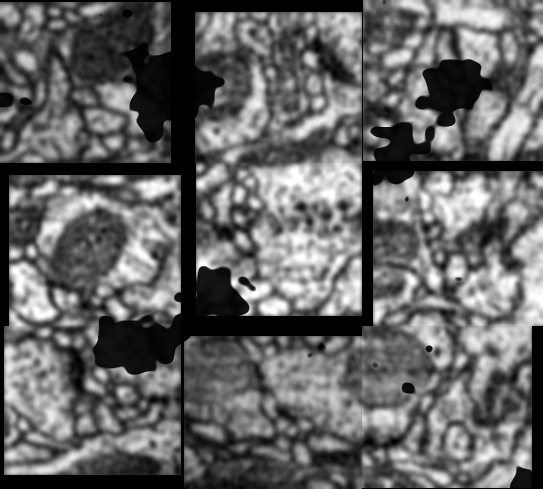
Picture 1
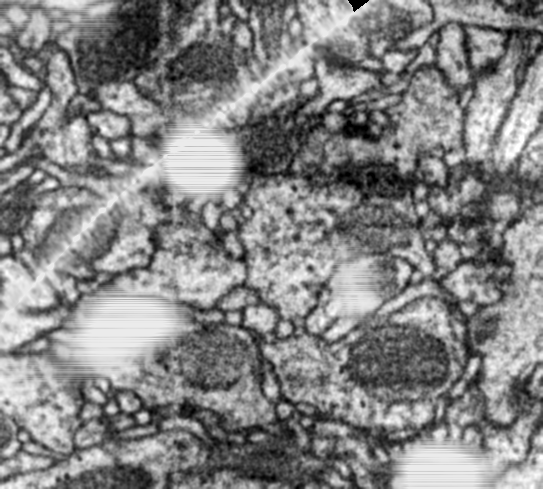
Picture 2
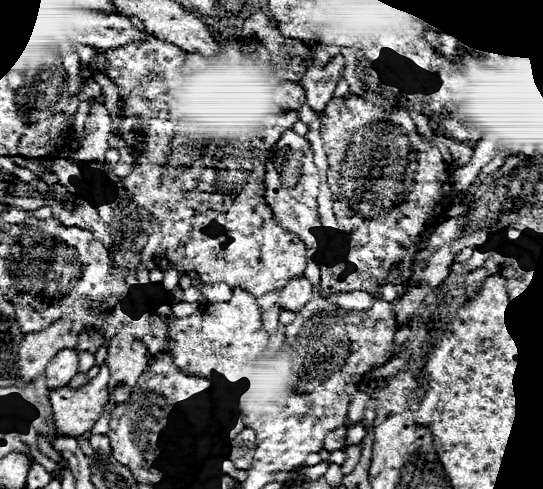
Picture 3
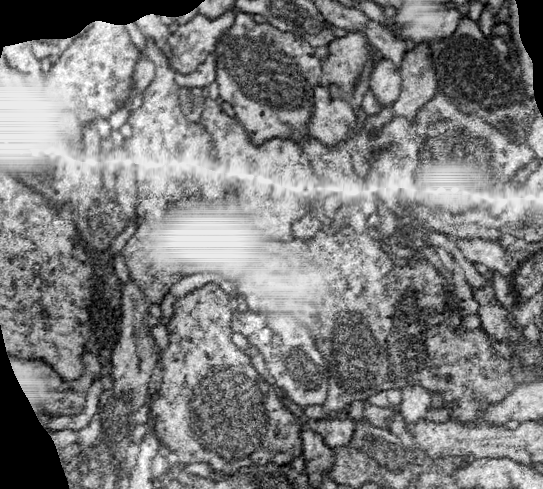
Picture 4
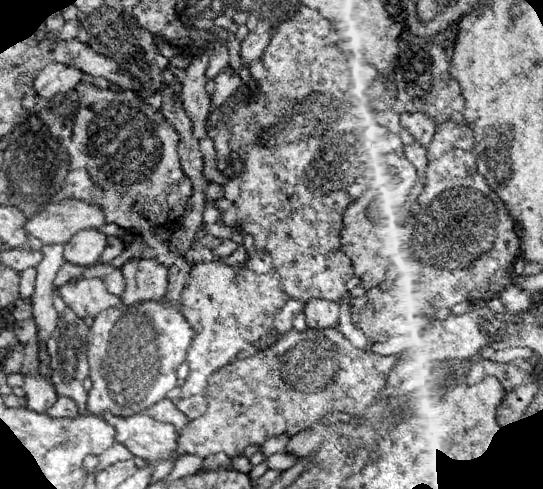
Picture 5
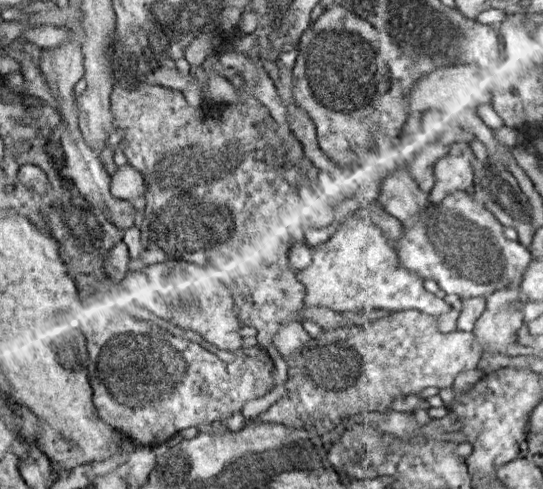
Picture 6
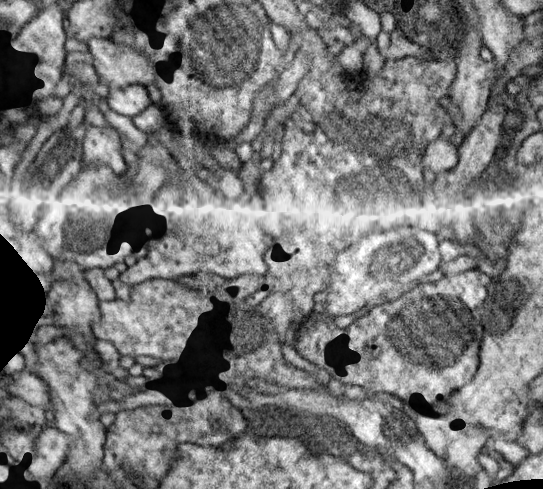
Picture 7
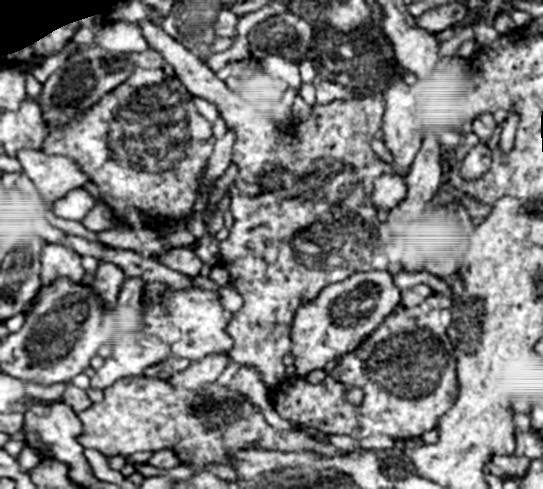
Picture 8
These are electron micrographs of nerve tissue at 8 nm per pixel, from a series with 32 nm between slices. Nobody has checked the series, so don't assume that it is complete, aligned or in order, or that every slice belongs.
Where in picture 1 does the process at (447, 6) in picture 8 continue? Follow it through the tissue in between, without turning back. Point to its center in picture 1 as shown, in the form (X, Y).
(480, 53)

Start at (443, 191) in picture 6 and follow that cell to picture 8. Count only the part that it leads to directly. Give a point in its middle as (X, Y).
(57, 261)

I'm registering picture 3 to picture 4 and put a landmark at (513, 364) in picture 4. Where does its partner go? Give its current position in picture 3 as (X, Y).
(104, 71)

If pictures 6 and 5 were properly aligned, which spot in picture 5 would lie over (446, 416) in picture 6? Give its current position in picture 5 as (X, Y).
(256, 477)

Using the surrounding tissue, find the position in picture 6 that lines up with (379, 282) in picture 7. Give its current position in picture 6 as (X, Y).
(191, 318)

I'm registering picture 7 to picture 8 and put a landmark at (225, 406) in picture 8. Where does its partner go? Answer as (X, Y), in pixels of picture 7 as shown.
(245, 331)

